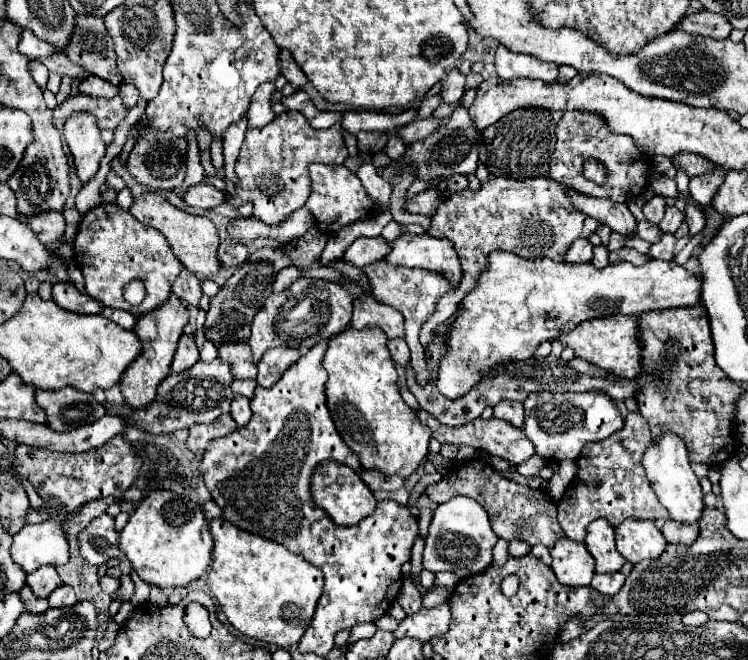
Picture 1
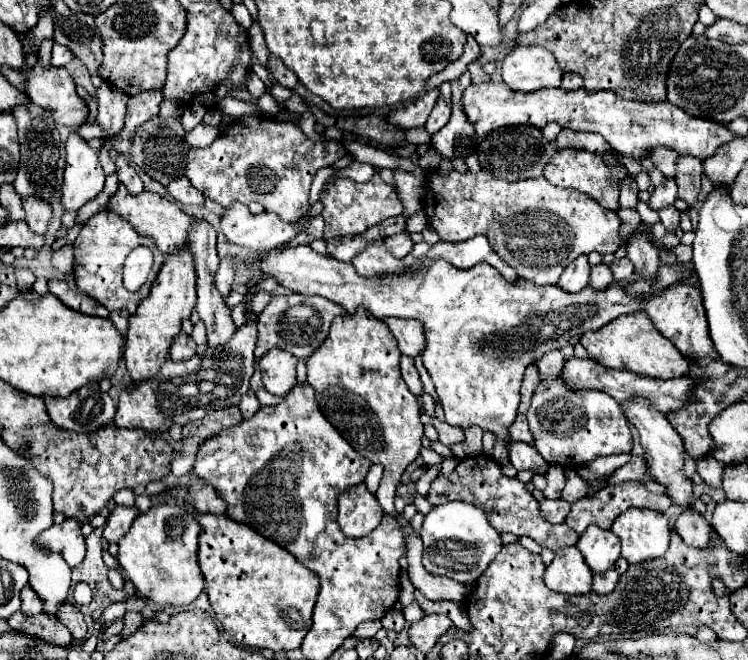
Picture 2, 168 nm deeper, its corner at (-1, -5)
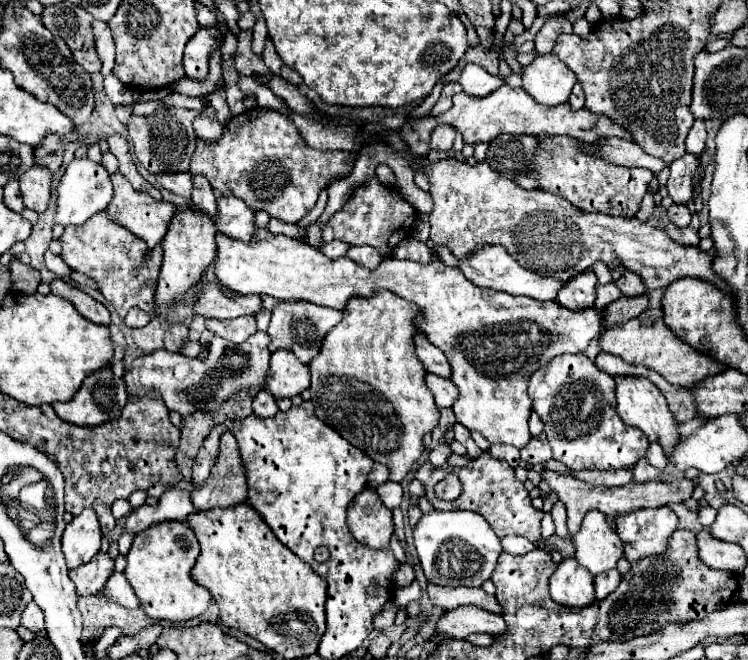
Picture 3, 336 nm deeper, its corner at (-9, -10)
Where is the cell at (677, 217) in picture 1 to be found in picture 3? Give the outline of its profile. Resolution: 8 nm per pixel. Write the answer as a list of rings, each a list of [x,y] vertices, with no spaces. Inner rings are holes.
[[[672,204],[668,208],[668,218],[672,224],[676,224],[678,228],[690,226],[690,210],[684,204]]]

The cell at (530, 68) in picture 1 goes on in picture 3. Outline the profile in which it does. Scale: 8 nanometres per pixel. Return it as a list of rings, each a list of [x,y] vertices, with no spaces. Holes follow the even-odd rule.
[[[554,54],[538,56],[522,68],[522,88],[538,102],[548,106],[564,104],[576,84],[576,74]]]

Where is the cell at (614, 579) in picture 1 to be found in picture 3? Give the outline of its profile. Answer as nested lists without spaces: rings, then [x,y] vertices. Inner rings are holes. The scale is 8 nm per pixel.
[[[612,570],[612,572],[606,572],[606,574],[600,574],[594,578],[594,588],[596,588],[596,598],[598,600],[604,600],[608,594],[612,594],[618,584],[620,584],[620,572],[618,570]]]

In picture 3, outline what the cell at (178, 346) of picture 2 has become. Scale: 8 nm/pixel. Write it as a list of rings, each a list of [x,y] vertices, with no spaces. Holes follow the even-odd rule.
[[[172,324],[164,338],[164,348],[168,352],[178,352],[188,342],[188,328],[184,324]]]

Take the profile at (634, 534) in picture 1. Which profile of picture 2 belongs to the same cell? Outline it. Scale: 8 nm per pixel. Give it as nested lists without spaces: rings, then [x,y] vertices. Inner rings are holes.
[[[628,509],[616,517],[612,533],[622,541],[622,557],[628,563],[642,563],[666,553],[670,543],[668,519],[652,509]]]

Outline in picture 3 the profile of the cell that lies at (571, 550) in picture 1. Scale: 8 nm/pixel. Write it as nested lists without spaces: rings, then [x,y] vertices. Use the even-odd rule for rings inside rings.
[[[566,558],[550,576],[550,596],[564,606],[588,606],[596,600],[594,576],[576,558]]]

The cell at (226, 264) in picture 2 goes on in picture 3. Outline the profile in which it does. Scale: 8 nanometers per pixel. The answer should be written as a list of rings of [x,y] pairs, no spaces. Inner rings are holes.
[[[244,315],[238,318],[220,320],[218,318],[208,318],[206,320],[208,330],[212,330],[216,336],[232,340],[236,344],[240,344],[242,340],[246,340],[248,336],[252,336],[256,332],[256,322],[254,316]]]

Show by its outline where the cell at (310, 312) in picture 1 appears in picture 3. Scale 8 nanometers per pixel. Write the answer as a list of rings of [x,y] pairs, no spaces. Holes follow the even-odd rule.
[[[278,302],[276,308],[272,310],[268,334],[272,338],[270,342],[270,352],[276,352],[280,348],[290,350],[300,362],[308,364],[320,350],[322,340],[330,332],[332,326],[336,326],[342,320],[342,312],[334,308],[324,308],[316,304],[304,304],[304,302]]]

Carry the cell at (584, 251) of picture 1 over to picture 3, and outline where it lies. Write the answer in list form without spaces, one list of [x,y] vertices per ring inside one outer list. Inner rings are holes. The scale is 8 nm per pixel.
[[[588,270],[582,276],[568,280],[560,288],[556,302],[560,302],[564,308],[580,310],[580,308],[592,306],[594,298],[596,298],[596,276],[594,276],[592,270]]]

